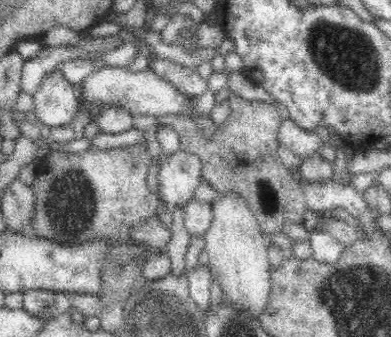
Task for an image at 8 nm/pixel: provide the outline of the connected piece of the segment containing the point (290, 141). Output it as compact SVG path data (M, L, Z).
M283 119L277 132L278 146L284 145L300 159L306 159L315 154L324 143L324 138L319 134L310 133L299 128L292 119Z

